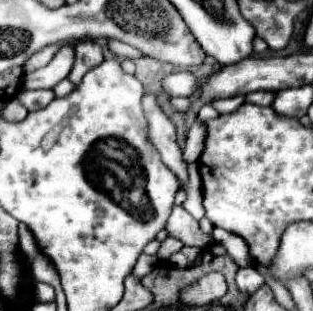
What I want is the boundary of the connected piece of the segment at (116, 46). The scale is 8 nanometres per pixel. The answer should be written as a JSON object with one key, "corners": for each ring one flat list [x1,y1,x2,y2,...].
{"corners":[[109,39,108,47,116,57,128,57,128,59,142,57,140,51,136,51,136,49,132,49,130,45,124,45,124,43,115,39]]}

